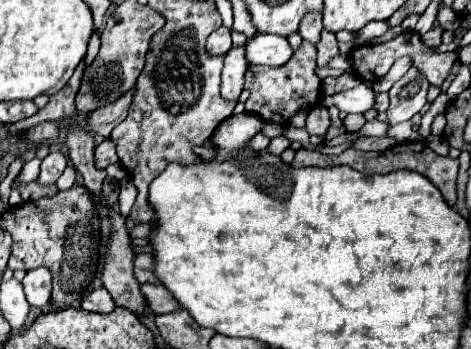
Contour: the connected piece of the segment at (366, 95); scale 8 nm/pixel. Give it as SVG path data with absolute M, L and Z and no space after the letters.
M361 83L349 91L333 95L333 97L323 97L321 105L325 105L325 107L337 105L345 113L365 113L365 111L373 109L375 93L371 89L371 83Z

